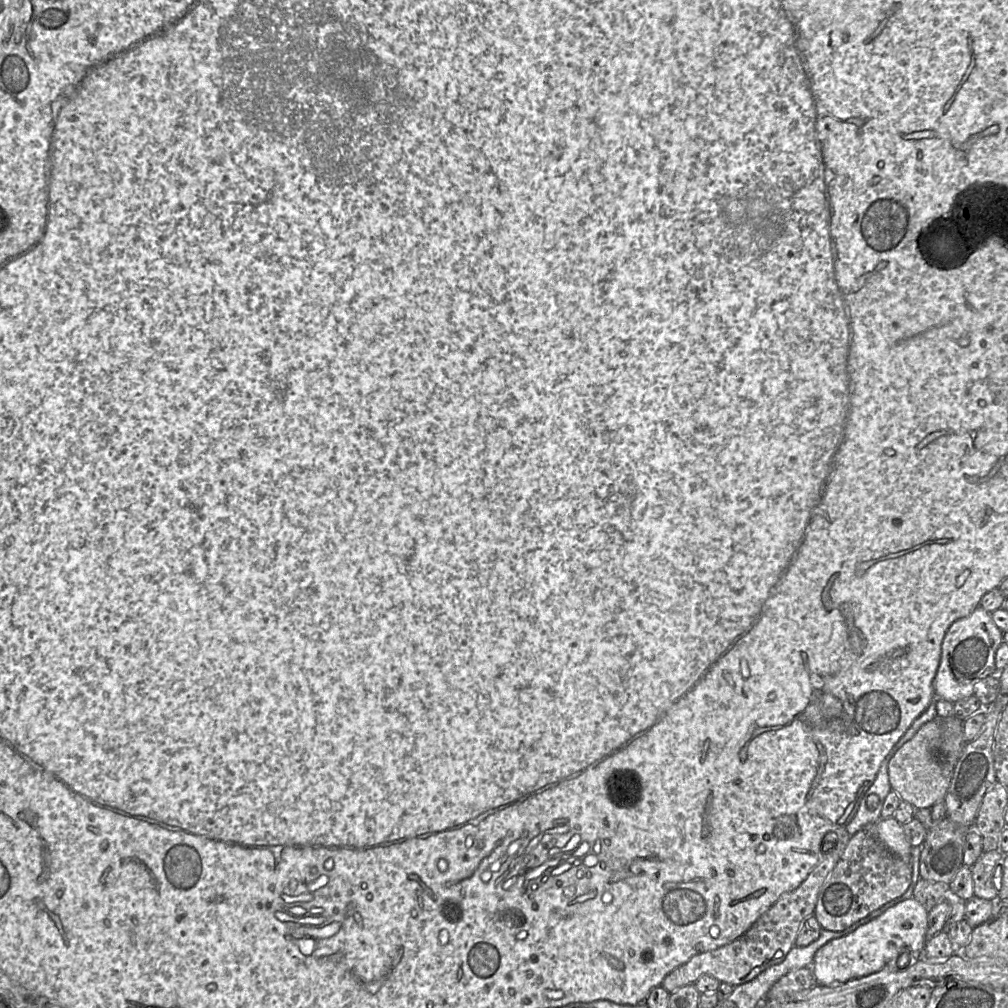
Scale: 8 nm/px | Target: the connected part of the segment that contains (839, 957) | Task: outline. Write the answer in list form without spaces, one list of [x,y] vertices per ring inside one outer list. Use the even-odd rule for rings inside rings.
[[[911,897],[889,908],[852,933],[829,941],[816,952],[814,962],[810,966],[817,984],[830,986],[864,977],[880,971],[891,961],[896,961],[899,968],[912,966],[924,957],[928,913],[922,904]],[[905,949],[910,950],[910,959],[906,966],[898,961]]]

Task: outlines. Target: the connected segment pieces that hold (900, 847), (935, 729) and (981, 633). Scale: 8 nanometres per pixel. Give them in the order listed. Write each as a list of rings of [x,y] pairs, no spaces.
[[[890,817],[880,818],[875,826],[878,837],[886,848],[905,863],[911,863],[912,846],[906,838],[903,825],[894,817]]]
[[[937,716],[922,725],[916,734],[897,751],[888,765],[892,790],[899,794],[902,801],[910,803],[915,809],[930,809],[937,802],[944,801],[953,777],[954,765],[943,762],[937,757],[941,718],[945,717]]]
[[[978,606],[969,616],[953,622],[948,628],[941,645],[940,664],[933,681],[935,697],[952,703],[974,694],[974,687],[986,677],[997,674],[995,655],[1003,641],[1003,632],[995,625],[992,614]]]

